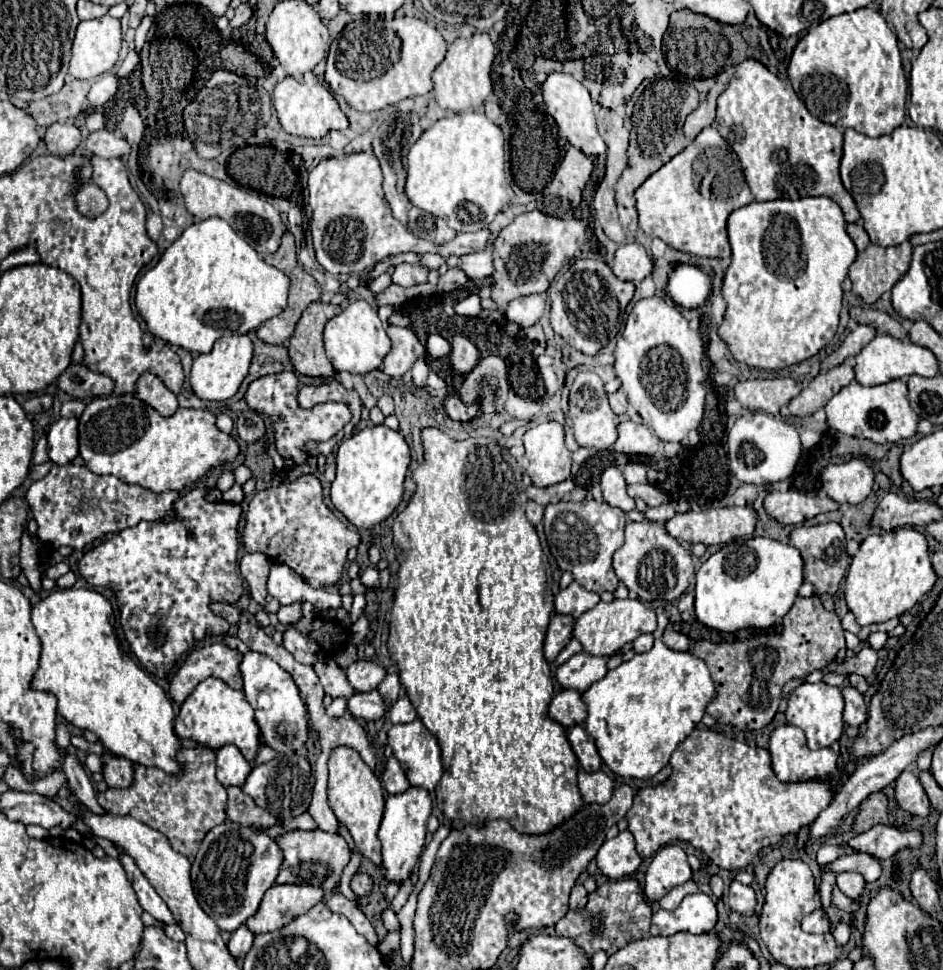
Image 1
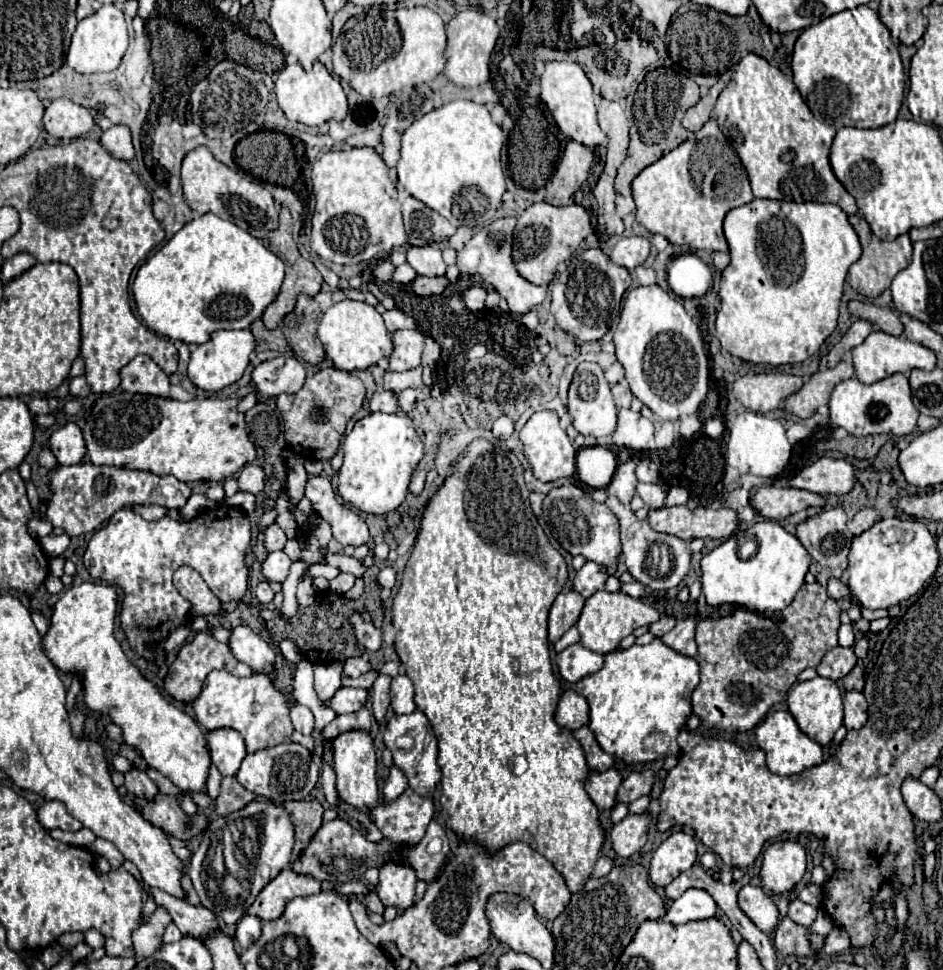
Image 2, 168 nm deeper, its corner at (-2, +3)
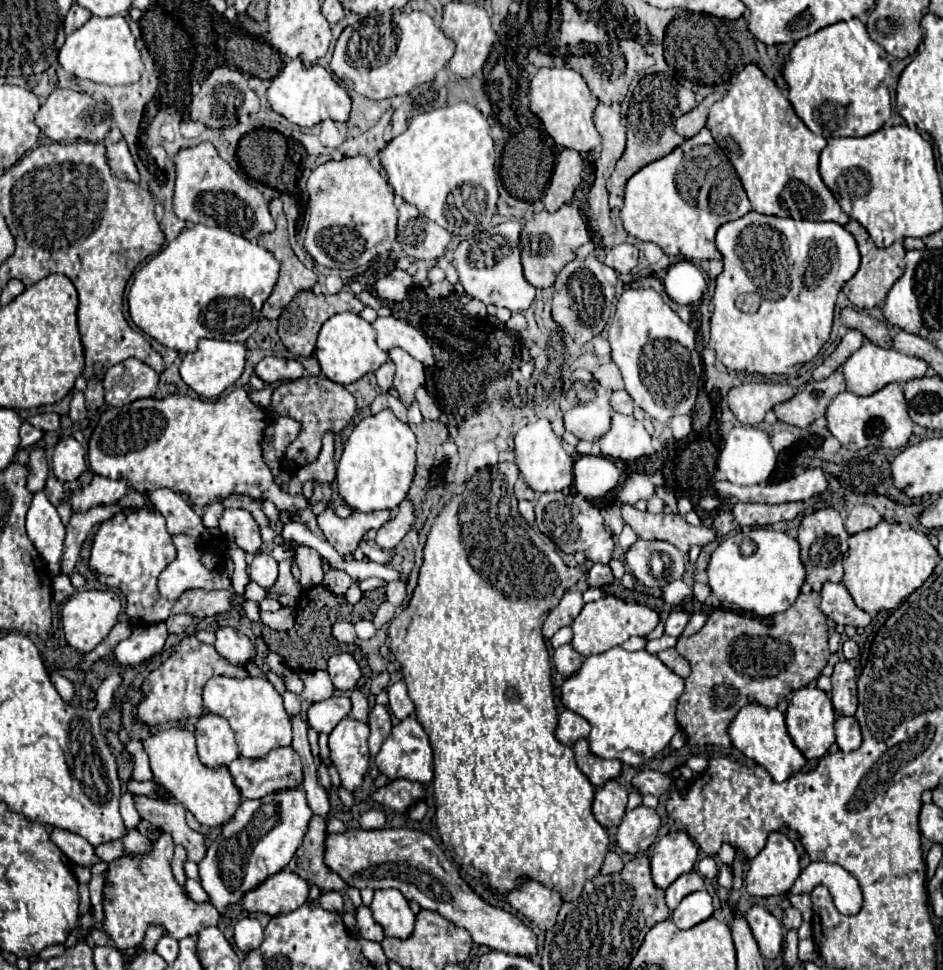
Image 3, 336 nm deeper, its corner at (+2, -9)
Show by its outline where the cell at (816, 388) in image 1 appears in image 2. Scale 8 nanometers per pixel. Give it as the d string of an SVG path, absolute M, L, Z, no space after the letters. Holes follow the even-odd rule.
M840 362L828 370L818 370L796 394L784 400L784 410L800 418L808 418L816 412L818 406L828 404L830 394L838 382L844 382L852 376L854 376L854 366L848 362Z

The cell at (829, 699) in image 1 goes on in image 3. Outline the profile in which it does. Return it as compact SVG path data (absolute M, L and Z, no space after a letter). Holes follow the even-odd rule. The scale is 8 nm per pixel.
M810 686L794 692L794 696L788 704L788 710L786 710L786 728L788 728L788 734L794 742L794 746L804 754L806 760L822 758L828 752L828 748L836 742L834 722L836 722L836 714L834 714L832 702L826 692L822 692L818 688L810 688Z

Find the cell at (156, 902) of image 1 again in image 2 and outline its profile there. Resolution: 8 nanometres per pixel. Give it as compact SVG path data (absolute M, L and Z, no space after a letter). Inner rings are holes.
M140 880L140 888L150 894L160 908L168 908L168 914L172 916L172 922L180 928L184 936L194 936L194 938L204 938L212 928L218 928L216 916L204 908L204 906L192 906L184 900L178 900L170 896L168 892L160 892L158 888L148 888L144 880Z

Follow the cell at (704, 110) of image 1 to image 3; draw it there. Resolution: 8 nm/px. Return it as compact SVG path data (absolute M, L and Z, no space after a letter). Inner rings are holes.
M716 92L716 94L710 94L710 96L706 96L694 110L682 114L682 116L676 120L676 124L674 124L676 132L678 132L680 136L684 136L684 138L692 138L694 134L698 134L698 132L706 126L706 118L708 118L710 106L712 106L718 98L720 98L718 92Z

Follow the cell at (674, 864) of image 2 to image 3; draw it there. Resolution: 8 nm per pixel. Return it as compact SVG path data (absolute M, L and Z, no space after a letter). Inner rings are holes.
M686 832L662 836L652 850L652 880L658 888L668 888L678 876L690 872L696 864L698 848Z

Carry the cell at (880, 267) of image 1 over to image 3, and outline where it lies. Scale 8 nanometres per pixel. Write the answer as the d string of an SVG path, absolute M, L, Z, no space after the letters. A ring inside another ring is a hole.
M850 220L846 226L844 226L858 242L858 248L860 248L860 256L862 256L862 264L858 268L858 272L844 284L842 292L848 296L848 300L858 306L858 308L874 308L874 306L880 306L886 298L886 294L890 292L892 284L904 274L904 246L902 242L894 242L892 246L888 248L878 248L872 238L868 236L866 228L860 226L856 220Z

